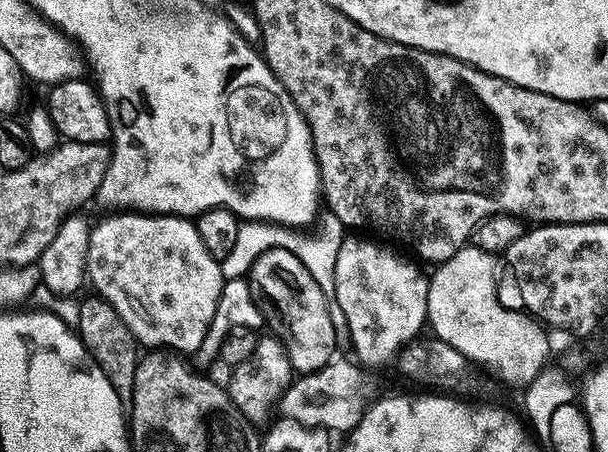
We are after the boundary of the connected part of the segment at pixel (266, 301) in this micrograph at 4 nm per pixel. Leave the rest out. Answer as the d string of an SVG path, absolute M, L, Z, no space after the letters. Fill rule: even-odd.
M279 246L265 250L250 265L248 281L250 295L254 297L268 326L270 322L269 333L286 349L291 367L299 375L304 375L328 365L335 357L334 345L338 342L338 334L334 331L335 315L327 291L326 294L322 291L325 290L323 283L314 279L314 274L304 268L302 261L291 250Z

